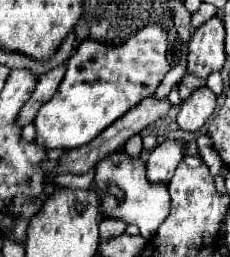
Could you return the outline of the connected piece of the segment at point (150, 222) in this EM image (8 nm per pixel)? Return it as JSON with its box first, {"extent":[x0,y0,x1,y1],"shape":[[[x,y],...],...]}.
{"extent":[95,152,169,240],"shape":[[[115,152],[109,158],[105,158],[103,162],[97,164],[97,178],[95,178],[95,186],[97,188],[105,188],[109,184],[117,184],[123,192],[125,192],[125,200],[117,202],[113,196],[109,198],[109,194],[105,194],[103,198],[103,206],[109,218],[119,218],[125,220],[127,224],[135,224],[141,228],[141,236],[145,240],[153,238],[153,234],[157,232],[157,228],[161,226],[161,222],[167,218],[169,214],[169,192],[167,192],[167,184],[149,184],[145,178],[145,164],[139,158],[129,158],[125,152]]]}

